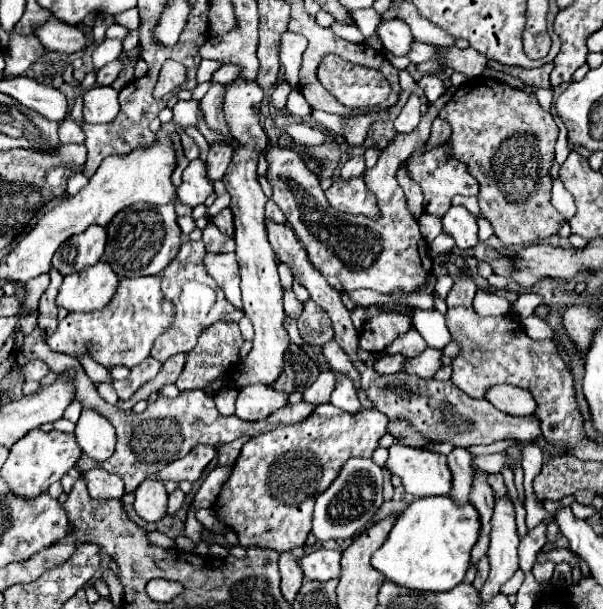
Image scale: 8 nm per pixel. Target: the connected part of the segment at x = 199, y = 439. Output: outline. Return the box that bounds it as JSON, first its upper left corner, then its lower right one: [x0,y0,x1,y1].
[17,326,317,494]

